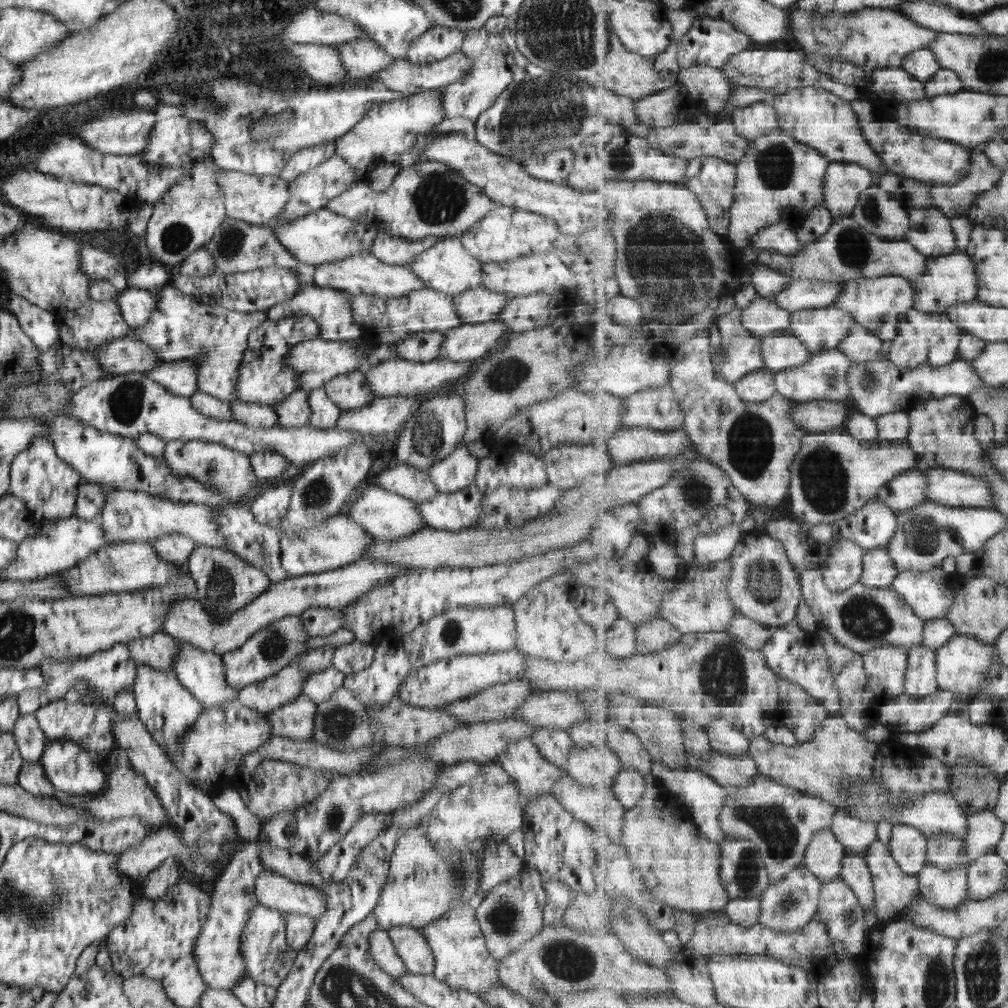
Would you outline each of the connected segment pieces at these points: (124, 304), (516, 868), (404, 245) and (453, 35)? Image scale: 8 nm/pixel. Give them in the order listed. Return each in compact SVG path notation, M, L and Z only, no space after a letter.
M129 286L116 297L120 314L131 328L144 326L156 311L157 295L141 287Z
M490 843L480 856L481 883L477 901L484 898L491 887L508 880L525 868L524 860L518 858L505 843Z
M377 233L372 245L372 255L388 265L410 265L413 258L428 250L437 240L442 238L427 237L425 240L408 241L386 233Z
M436 25L428 29L420 38L412 41L406 58L410 62L419 64L442 60L462 50L465 35L466 33L460 29Z

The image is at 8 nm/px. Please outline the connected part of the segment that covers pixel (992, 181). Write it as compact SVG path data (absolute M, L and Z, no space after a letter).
M974 147L975 165L973 172L958 184L930 182L935 204L942 207L953 219L969 216L975 198L981 192L996 188L1001 184L1004 168L1000 168L981 148Z

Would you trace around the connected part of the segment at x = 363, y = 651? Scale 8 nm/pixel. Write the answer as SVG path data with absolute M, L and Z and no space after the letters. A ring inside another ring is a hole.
M354 639L354 642L337 647L333 658L333 667L345 675L360 672L372 664L375 653L374 644Z

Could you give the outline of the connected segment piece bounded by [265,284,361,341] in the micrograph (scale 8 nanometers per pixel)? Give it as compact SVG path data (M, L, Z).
M304 285L290 301L284 301L272 306L265 312L268 319L277 321L283 318L312 317L320 324L321 338L327 341L355 340L361 335L361 328L355 323L352 314L352 302L340 290L330 287Z

